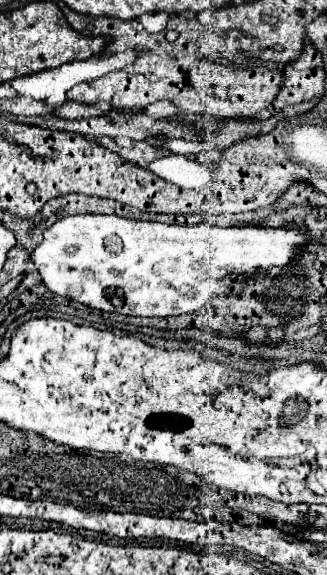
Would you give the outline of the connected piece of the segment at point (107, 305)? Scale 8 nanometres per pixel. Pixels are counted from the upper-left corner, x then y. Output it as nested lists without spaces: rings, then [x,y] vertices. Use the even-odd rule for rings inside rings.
[[[76,214],[58,220],[52,228],[44,230],[44,242],[32,252],[32,262],[42,276],[44,286],[84,306],[102,312],[116,312],[126,316],[180,316],[194,314],[210,302],[202,298],[202,282],[218,280],[232,272],[248,272],[254,268],[286,266],[294,254],[308,244],[310,236],[288,228],[218,228],[208,222],[194,226],[160,224],[146,220],[128,220],[120,216]]]

